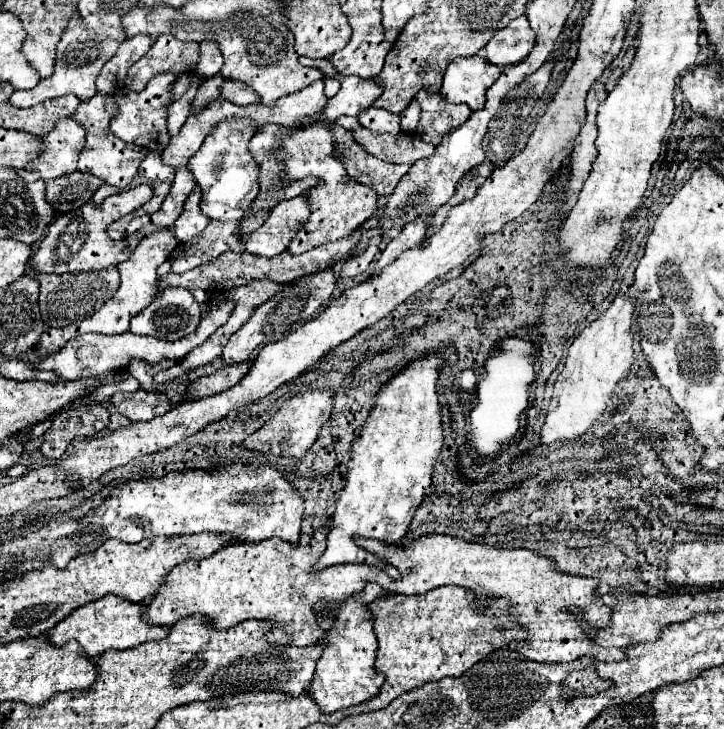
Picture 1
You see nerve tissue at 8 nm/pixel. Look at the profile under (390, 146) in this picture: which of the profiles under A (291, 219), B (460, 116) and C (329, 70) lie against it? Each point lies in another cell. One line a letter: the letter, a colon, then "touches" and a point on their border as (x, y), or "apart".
A: apart
B: touches (424, 140)
C: apart

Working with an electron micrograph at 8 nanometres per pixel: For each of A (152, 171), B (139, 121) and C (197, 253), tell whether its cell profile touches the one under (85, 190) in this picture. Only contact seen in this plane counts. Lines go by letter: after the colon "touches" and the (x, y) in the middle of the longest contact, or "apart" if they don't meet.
A: apart
B: apart
C: apart

